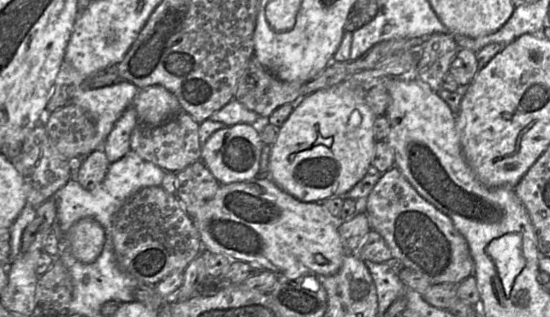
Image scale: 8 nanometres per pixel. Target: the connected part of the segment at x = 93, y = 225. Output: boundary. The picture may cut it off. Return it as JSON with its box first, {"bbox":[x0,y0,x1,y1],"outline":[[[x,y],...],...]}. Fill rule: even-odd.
{"bbox":[64,217,105,263],"outline":[[[90,217],[77,221],[64,236],[73,256],[82,263],[94,262],[105,243],[103,227]]]}

